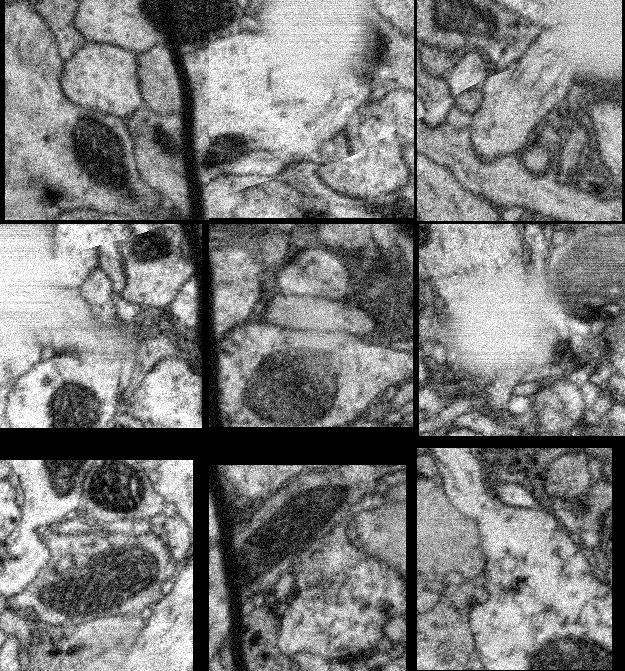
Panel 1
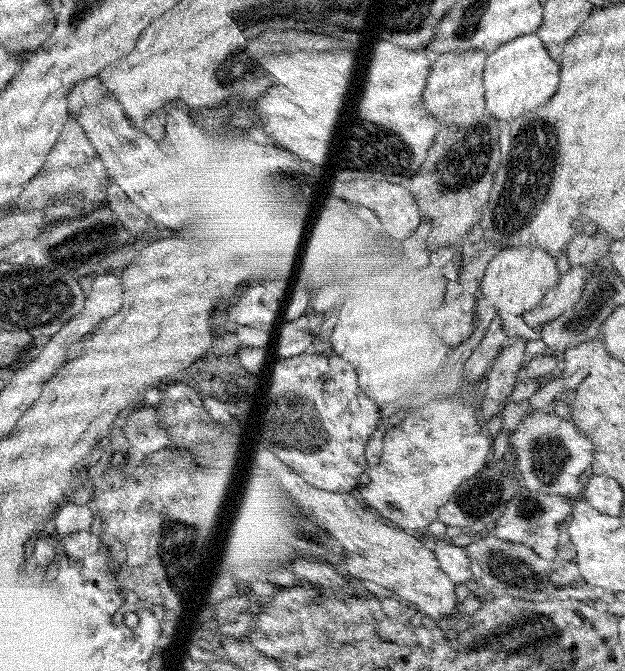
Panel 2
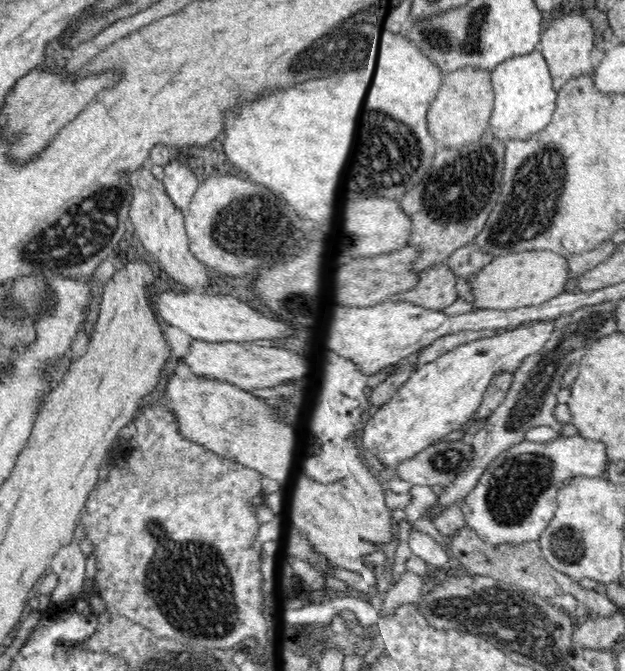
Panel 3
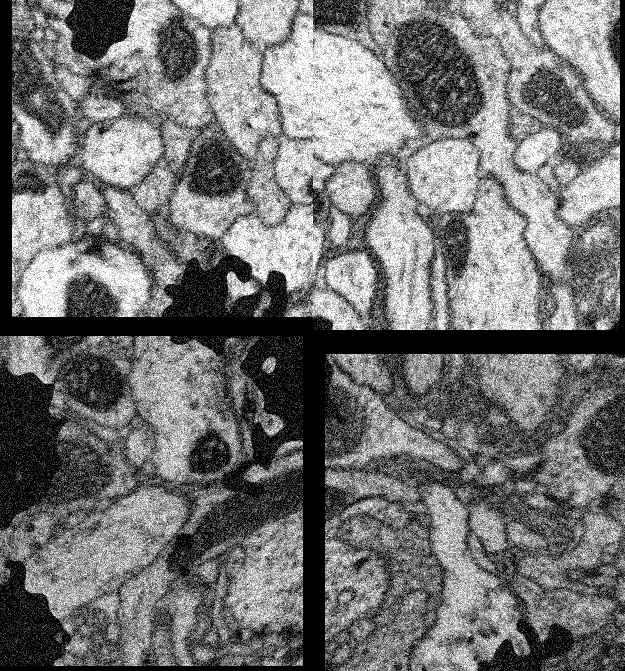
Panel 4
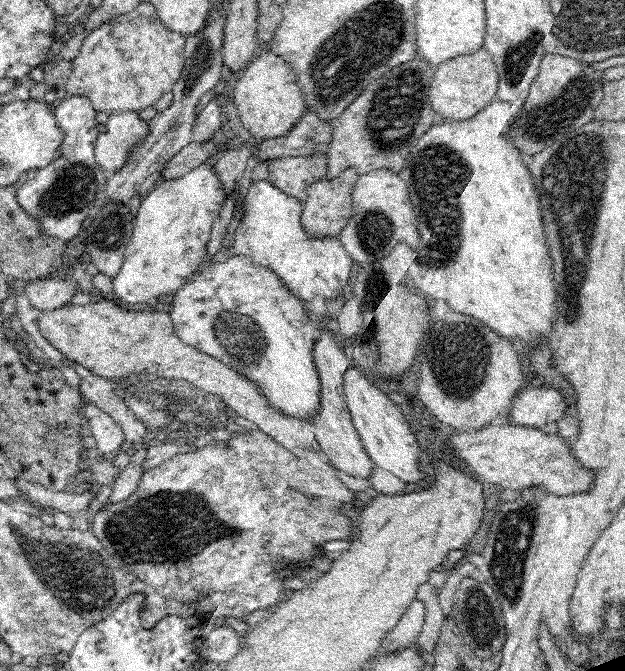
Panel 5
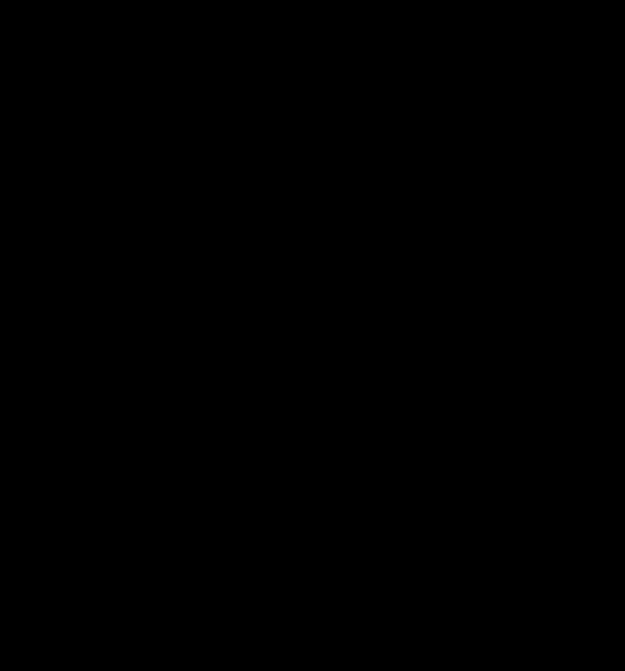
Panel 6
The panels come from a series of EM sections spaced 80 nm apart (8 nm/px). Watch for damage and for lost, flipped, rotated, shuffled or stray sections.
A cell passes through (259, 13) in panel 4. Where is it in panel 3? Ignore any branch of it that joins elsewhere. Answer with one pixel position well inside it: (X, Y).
(465, 101)

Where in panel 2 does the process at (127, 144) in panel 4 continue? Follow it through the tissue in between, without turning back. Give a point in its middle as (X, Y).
(516, 282)

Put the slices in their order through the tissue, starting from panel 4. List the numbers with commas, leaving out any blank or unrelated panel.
4, 1, 2, 5, 3

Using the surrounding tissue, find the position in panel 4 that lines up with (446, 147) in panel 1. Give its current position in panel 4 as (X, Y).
(518, 205)

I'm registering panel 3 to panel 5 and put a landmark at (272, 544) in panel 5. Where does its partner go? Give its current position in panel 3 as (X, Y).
(146, 474)

